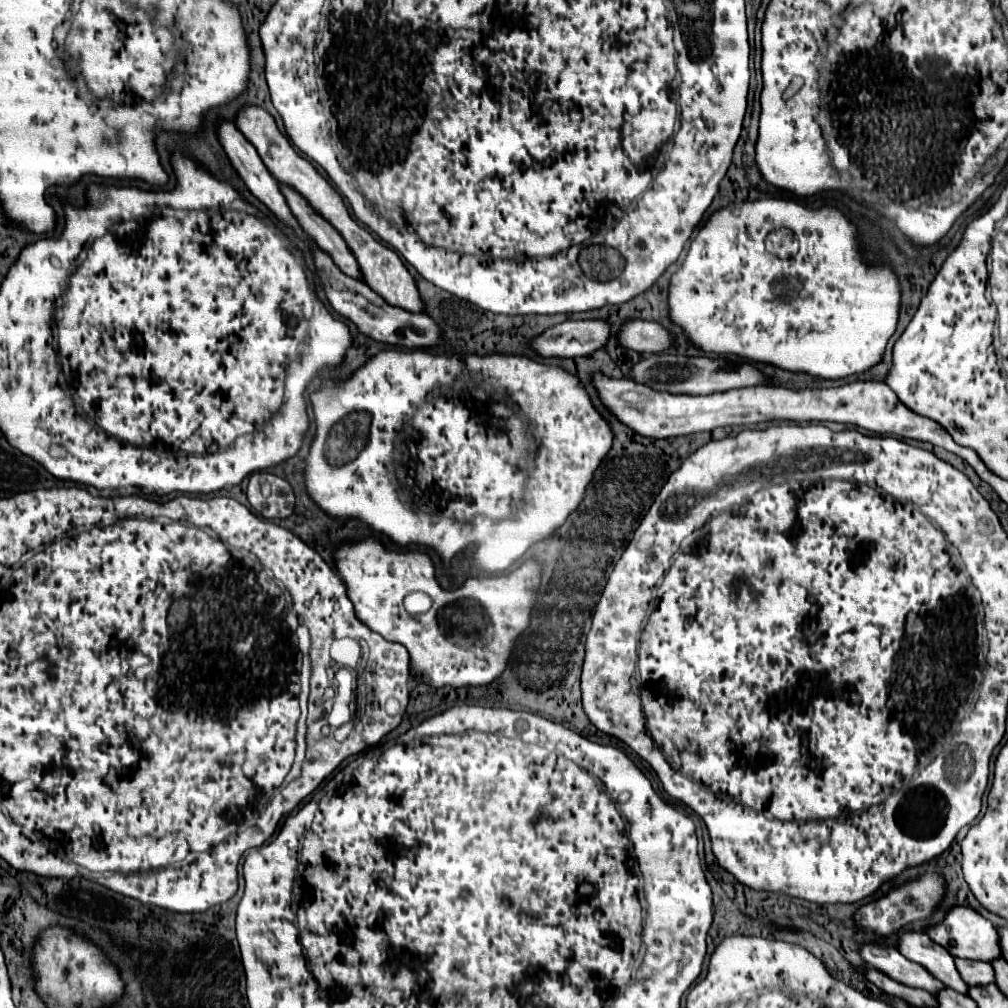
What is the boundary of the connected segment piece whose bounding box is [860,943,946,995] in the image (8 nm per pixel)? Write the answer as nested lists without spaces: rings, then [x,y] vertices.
[[[866,943],[866,945],[862,945],[860,953],[862,953],[862,957],[868,965],[886,973],[888,977],[894,977],[896,981],[900,981],[904,985],[926,989],[928,993],[934,993],[934,995],[942,987],[946,987],[932,973],[928,973],[922,965],[918,965],[914,961],[908,961],[894,947],[886,947],[886,945],[878,945],[878,943]]]

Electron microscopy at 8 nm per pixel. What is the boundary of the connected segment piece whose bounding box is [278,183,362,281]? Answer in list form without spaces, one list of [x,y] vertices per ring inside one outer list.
[[[278,183],[282,195],[286,197],[286,203],[290,207],[290,211],[294,213],[294,217],[298,219],[300,227],[318,243],[318,247],[322,251],[326,251],[332,261],[340,267],[342,273],[346,273],[348,277],[352,279],[358,279],[362,281],[362,271],[358,267],[358,261],[354,257],[354,253],[350,251],[350,247],[346,245],[344,237],[320,215],[316,213],[310,203],[292,187],[284,185],[284,183]]]

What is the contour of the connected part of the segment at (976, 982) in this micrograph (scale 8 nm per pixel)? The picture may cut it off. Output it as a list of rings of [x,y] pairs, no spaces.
[[[956,959],[958,973],[968,985],[974,987],[984,987],[988,983],[994,983],[994,969],[992,965],[986,965],[982,961],[958,961]]]

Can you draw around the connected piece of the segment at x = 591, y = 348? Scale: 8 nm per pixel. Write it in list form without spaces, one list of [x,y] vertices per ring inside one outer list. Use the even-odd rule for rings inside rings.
[[[564,321],[530,341],[540,357],[582,357],[602,349],[608,341],[606,321]]]

